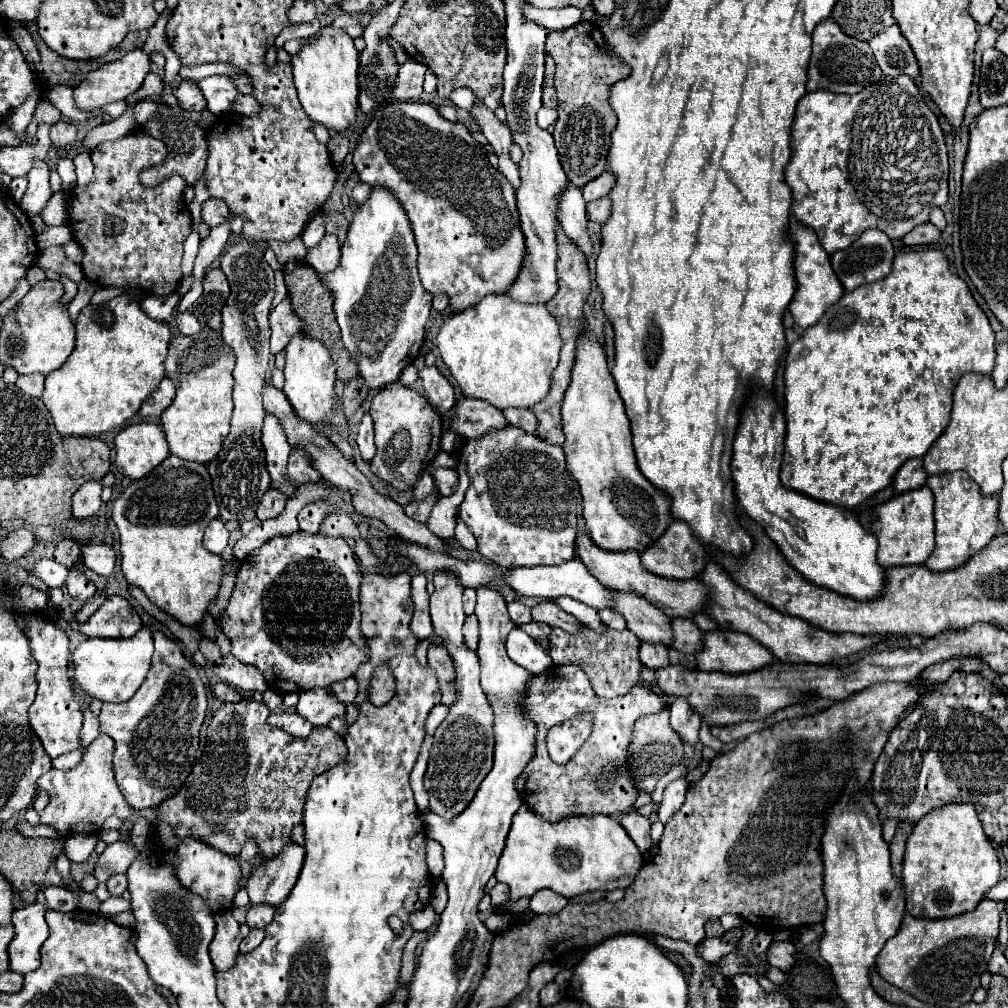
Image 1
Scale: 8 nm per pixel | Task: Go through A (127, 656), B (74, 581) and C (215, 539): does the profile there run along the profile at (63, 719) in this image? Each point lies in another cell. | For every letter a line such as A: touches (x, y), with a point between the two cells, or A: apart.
A: touches (70, 671)
B: apart
C: apart

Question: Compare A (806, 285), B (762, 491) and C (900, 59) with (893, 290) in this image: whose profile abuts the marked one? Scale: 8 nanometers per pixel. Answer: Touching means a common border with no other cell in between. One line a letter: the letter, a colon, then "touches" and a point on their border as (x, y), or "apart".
A: touches (825, 311)
B: touches (795, 489)
C: apart

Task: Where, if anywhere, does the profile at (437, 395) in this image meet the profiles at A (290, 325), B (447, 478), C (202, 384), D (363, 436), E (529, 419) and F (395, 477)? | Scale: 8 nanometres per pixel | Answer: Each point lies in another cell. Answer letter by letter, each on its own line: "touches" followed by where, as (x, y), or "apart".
A: apart
B: apart
C: apart
D: apart
E: apart
F: touches (430, 404)

